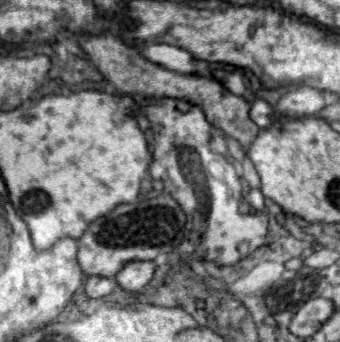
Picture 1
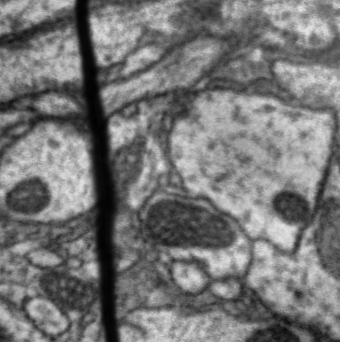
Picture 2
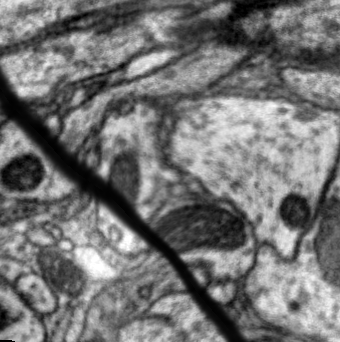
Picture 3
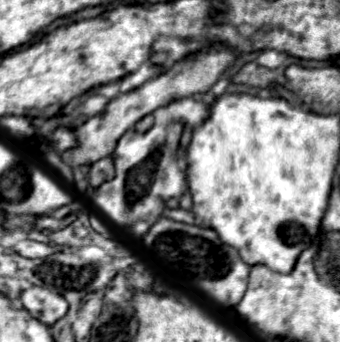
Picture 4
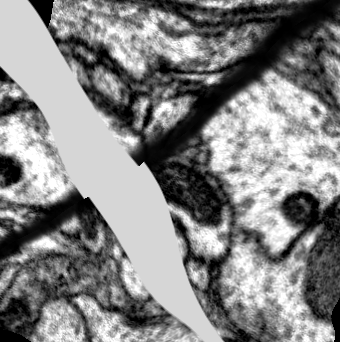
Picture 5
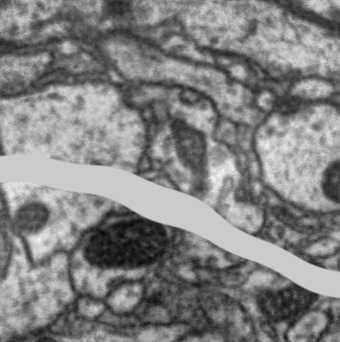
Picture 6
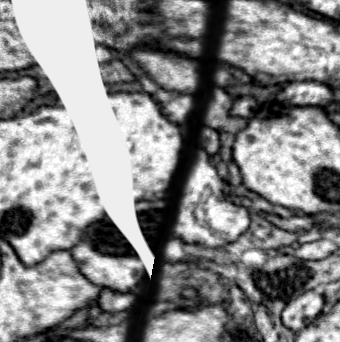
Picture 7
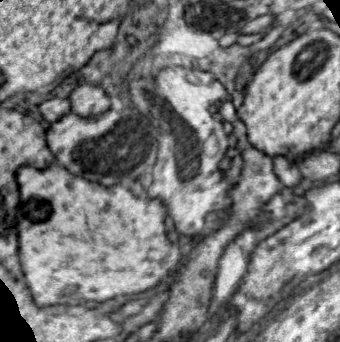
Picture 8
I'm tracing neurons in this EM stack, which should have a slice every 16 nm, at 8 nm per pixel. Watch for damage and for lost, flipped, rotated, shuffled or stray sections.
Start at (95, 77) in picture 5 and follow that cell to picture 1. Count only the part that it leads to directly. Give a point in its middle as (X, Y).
(303, 102)

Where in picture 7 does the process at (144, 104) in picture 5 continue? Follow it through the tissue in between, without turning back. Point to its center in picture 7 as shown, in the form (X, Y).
(245, 108)

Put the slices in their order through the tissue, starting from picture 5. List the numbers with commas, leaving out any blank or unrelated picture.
5, 8, 3, 1, 2, 6, 4, 7

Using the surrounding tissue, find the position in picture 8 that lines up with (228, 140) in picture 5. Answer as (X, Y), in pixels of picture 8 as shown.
(136, 219)

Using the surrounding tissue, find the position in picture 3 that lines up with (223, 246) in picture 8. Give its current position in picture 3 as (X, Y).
(135, 81)

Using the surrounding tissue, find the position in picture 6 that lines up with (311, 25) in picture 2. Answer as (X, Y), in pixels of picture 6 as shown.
(16, 15)

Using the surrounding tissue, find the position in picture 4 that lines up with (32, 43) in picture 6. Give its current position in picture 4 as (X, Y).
(307, 56)

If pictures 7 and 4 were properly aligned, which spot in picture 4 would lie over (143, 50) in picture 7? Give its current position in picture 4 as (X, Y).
(221, 52)

